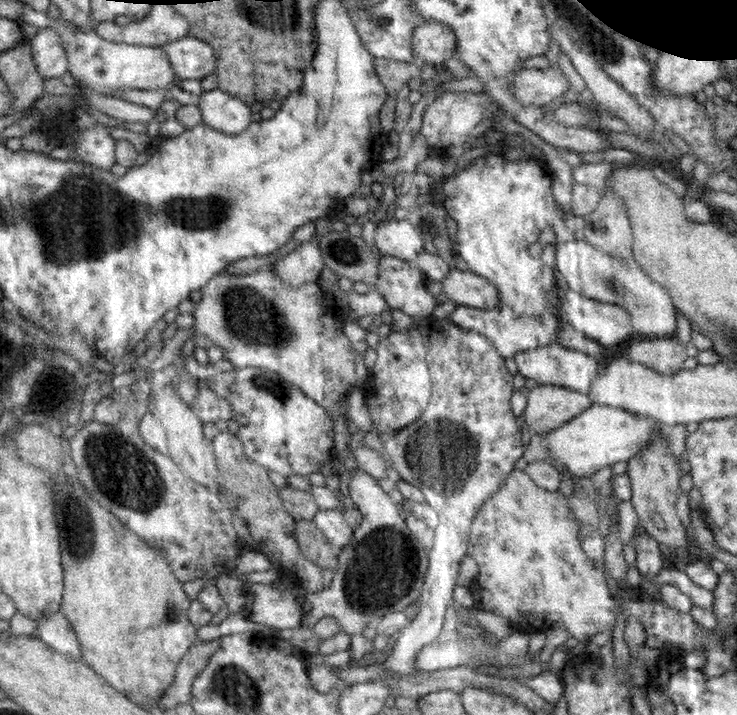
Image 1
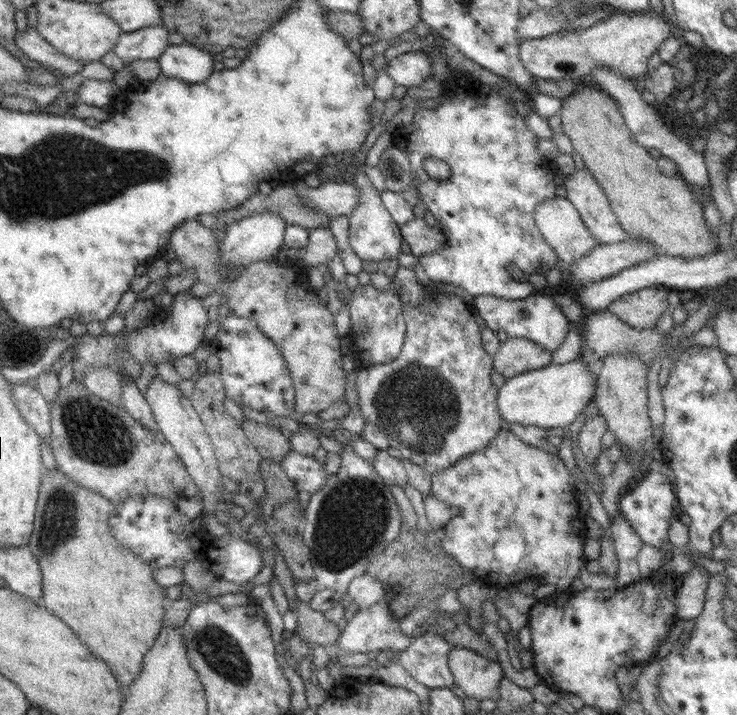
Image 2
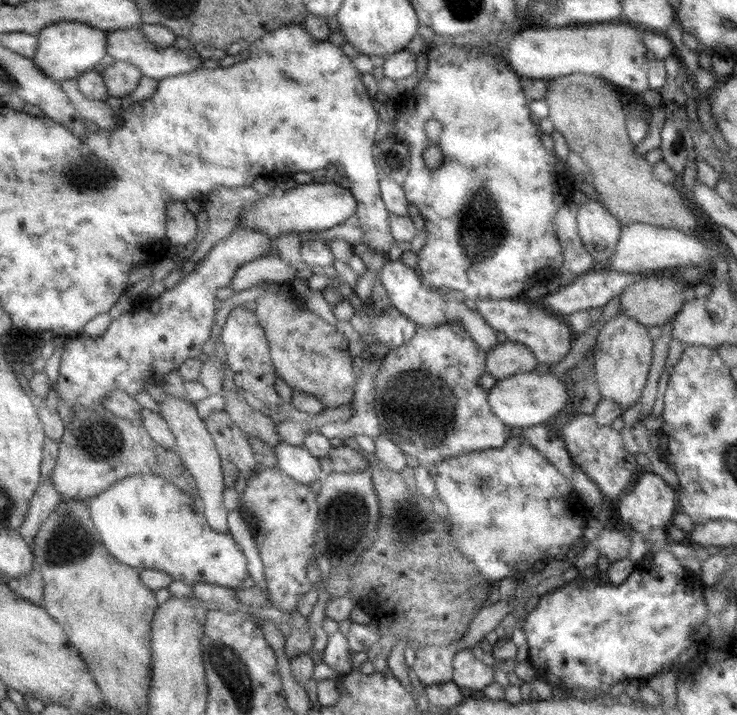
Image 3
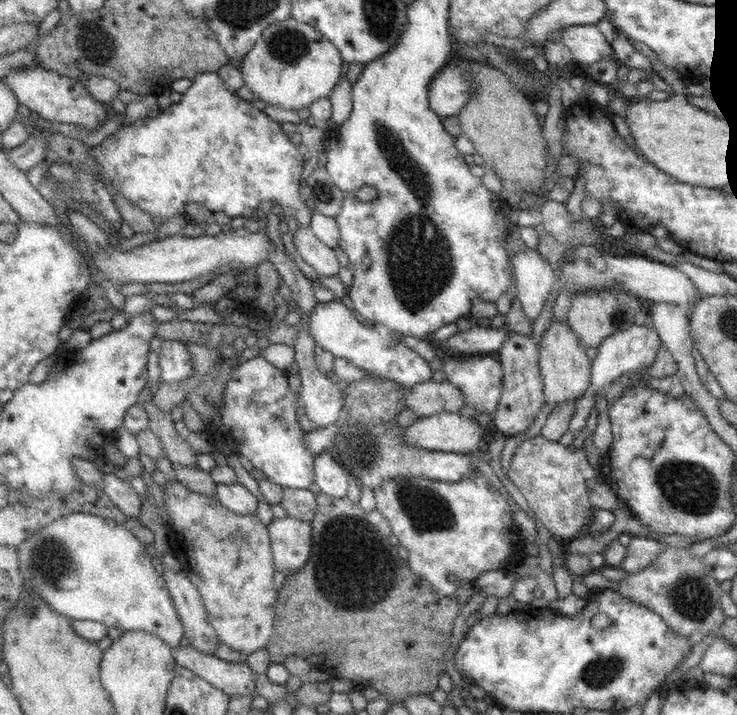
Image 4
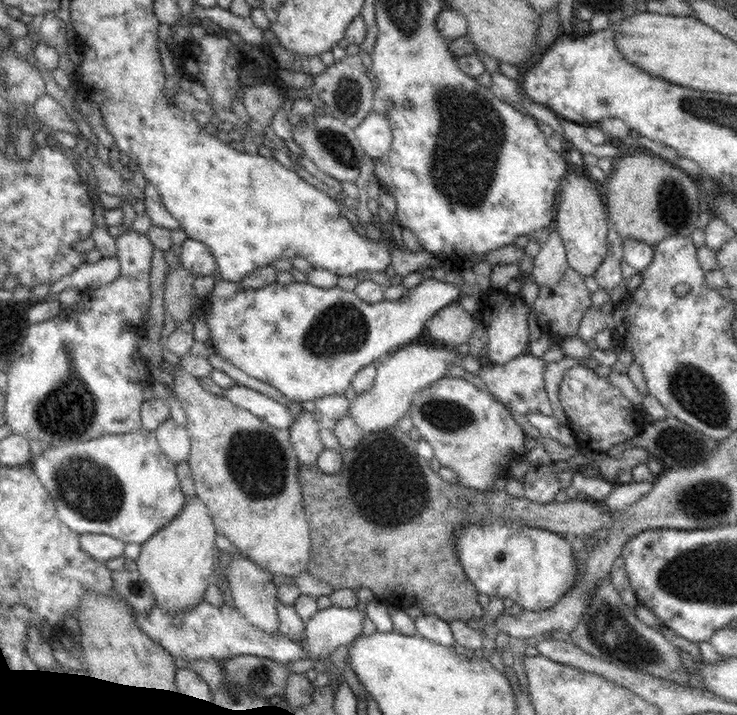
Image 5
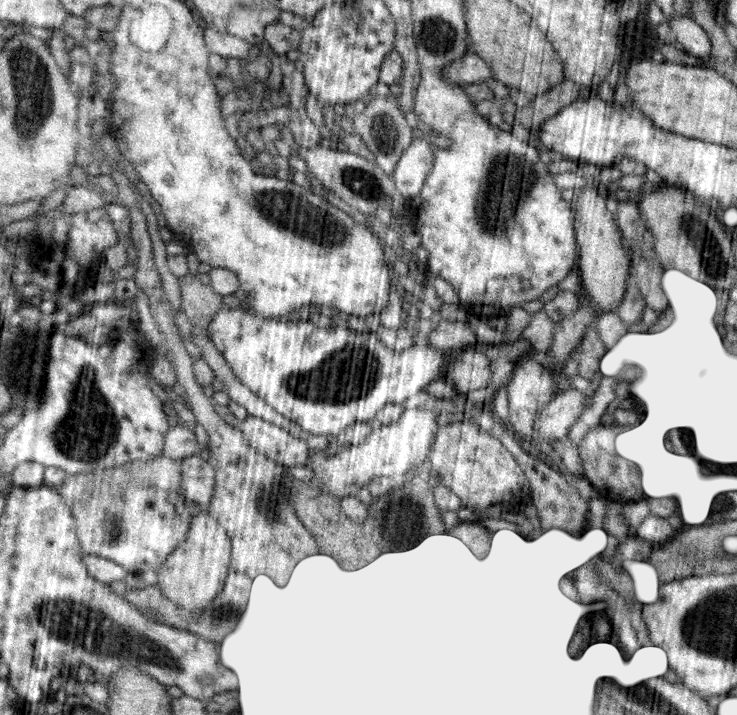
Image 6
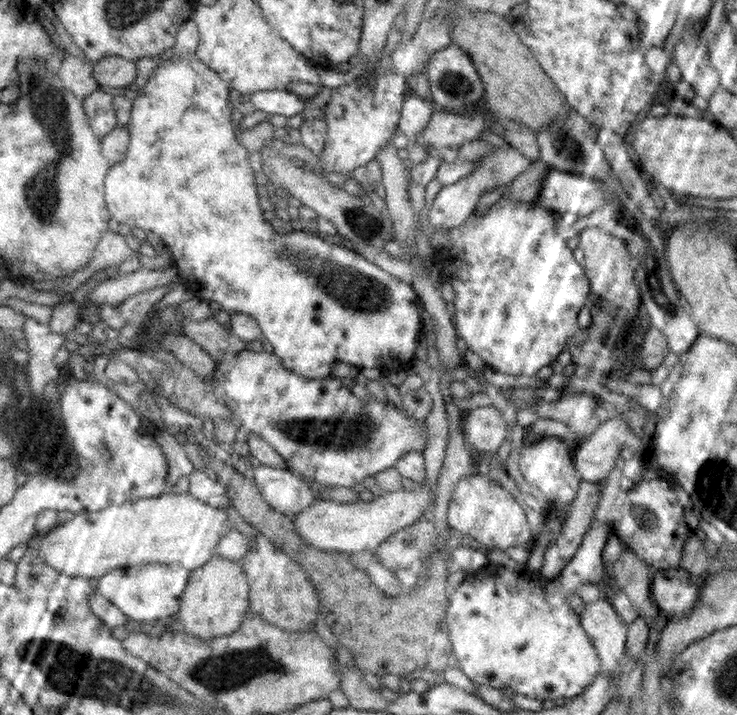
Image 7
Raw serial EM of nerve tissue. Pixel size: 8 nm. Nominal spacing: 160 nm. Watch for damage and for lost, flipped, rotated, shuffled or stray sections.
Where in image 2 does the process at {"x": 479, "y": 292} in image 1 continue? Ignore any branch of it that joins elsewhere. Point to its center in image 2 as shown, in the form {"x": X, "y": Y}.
{"x": 422, "y": 239}

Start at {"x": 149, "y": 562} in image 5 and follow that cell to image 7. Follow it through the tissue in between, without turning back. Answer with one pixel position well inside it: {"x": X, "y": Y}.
{"x": 216, "y": 599}

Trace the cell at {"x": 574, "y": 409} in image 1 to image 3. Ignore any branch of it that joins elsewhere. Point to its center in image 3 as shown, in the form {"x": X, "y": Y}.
{"x": 507, "y": 359}

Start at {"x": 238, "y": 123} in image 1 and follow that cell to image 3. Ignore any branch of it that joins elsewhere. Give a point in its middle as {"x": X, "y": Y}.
{"x": 130, "y": 45}

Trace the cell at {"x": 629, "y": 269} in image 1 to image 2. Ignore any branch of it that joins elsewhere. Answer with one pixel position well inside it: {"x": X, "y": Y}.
{"x": 558, "y": 221}

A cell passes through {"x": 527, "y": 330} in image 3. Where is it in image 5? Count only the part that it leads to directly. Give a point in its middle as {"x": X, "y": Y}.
{"x": 504, "y": 315}

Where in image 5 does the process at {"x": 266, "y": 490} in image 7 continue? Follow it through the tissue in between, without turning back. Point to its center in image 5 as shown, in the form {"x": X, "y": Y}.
{"x": 267, "y": 409}

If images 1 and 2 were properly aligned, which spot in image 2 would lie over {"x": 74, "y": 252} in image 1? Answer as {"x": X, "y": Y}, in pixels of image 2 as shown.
{"x": 45, "y": 208}

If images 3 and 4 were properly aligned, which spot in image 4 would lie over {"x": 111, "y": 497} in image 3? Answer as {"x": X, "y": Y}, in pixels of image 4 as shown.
{"x": 58, "y": 549}

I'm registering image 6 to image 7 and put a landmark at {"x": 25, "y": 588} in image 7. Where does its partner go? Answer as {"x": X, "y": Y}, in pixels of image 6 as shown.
{"x": 6, "y": 536}

